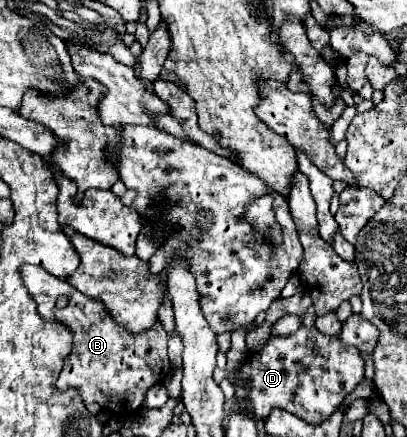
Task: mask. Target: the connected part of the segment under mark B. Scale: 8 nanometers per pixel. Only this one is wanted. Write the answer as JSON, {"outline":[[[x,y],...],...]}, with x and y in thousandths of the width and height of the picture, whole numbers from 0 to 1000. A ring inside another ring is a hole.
{"outline":[[[59,609],[49,618],[69,668],[93,696],[93,714],[113,732],[138,728],[182,760],[177,810],[167,815],[138,883],[152,892],[167,883],[197,888],[197,906],[211,924],[241,920],[256,938],[300,952],[329,947],[349,929],[359,892],[373,879],[398,874],[408,856],[403,842],[423,838],[413,824],[413,764],[396,739],[386,737],[354,764],[324,769],[324,760],[295,751],[295,741],[285,741],[285,732],[265,723],[265,709],[246,686],[206,677],[201,668],[192,668],[172,650],[157,650],[98,609]],[[152,673],[167,677],[167,700],[138,705],[138,686]]]}

